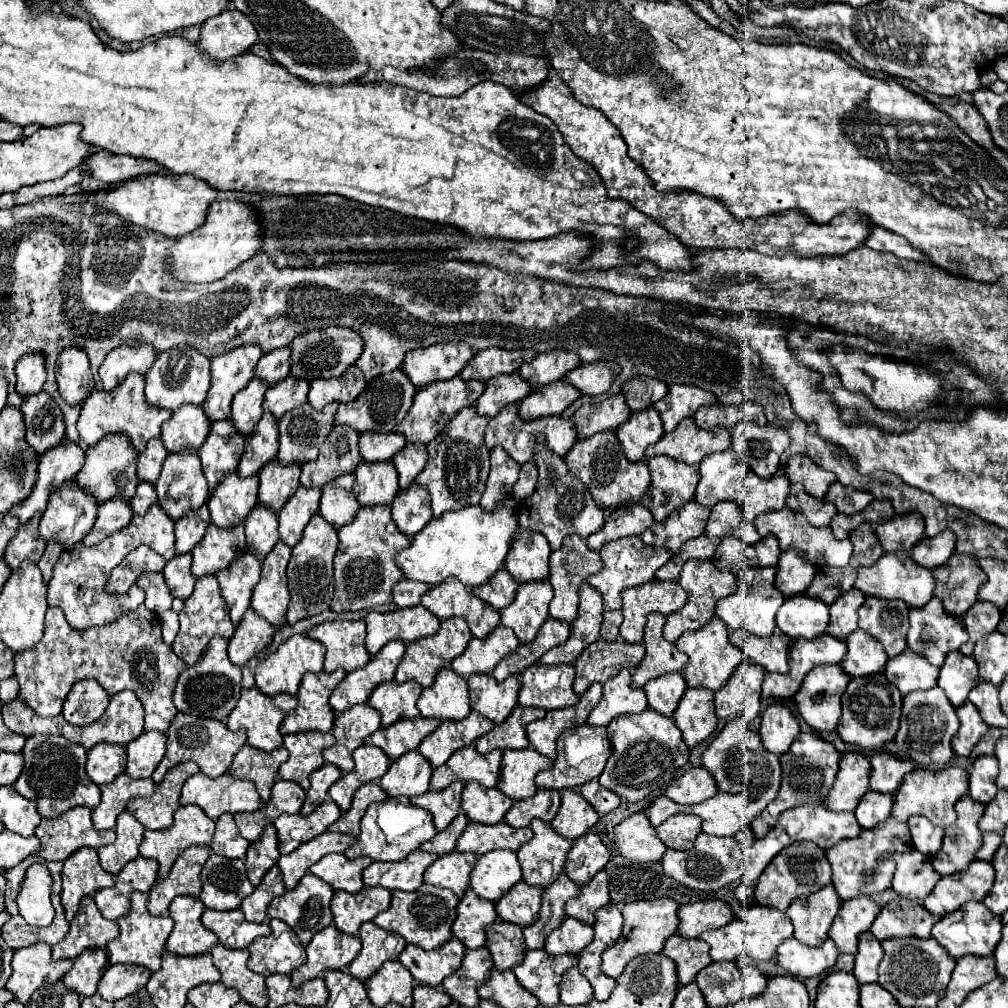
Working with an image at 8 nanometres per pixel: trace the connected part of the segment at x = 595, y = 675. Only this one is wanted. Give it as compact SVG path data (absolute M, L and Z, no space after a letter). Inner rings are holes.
M599 638L597 642L589 644L575 662L575 694L585 694L585 690L595 682L605 684L609 678L617 676L621 668L635 670L643 656L643 644L629 644L623 638L617 638L613 642Z

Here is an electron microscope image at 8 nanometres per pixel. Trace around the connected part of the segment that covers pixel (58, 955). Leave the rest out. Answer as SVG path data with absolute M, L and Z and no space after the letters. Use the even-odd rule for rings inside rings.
M83 898L77 916L71 920L71 930L63 942L53 946L53 960L75 960L87 948L105 948L109 940L117 938L119 926L113 920L105 920L93 902L93 898Z

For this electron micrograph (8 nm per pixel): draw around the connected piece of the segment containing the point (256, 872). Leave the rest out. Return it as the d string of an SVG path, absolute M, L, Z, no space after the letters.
M273 824L265 826L265 832L259 842L249 844L247 856L245 856L245 866L247 866L247 878L253 886L259 886L265 872L277 864L279 860L279 846L277 846L277 830Z

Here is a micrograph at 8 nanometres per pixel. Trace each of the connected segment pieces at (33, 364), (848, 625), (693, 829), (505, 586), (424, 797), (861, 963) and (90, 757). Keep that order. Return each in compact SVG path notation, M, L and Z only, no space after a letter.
M25 354L17 366L15 366L15 374L17 374L17 394L27 398L37 394L43 384L45 384L45 364L43 364L43 356L41 354Z
M851 588L845 592L845 596L839 596L829 608L831 608L831 620L827 634L831 634L837 640L847 640L851 632L857 630L857 610L865 602L865 594L857 588Z
M677 814L677 816L671 816L669 820L665 820L655 830L667 848L689 850L689 848L693 848L695 838L701 832L701 820L693 814Z
M499 570L497 576L493 576L487 584L473 586L471 590L473 590L473 594L477 598L481 598L483 602L491 604L495 610L501 610L501 608L509 606L515 600L517 582L509 576L507 570Z
M453 782L449 788L441 792L425 792L421 796L411 798L411 802L413 806L429 810L433 814L433 822L437 830L445 830L461 810L461 792L463 792L463 784Z
M871 932L861 934L859 952L855 956L855 968L853 968L853 974L859 984L877 982L877 966L879 966L881 958L883 958L881 942Z
M97 744L87 750L87 774L93 782L113 782L125 770L125 748L117 744Z

